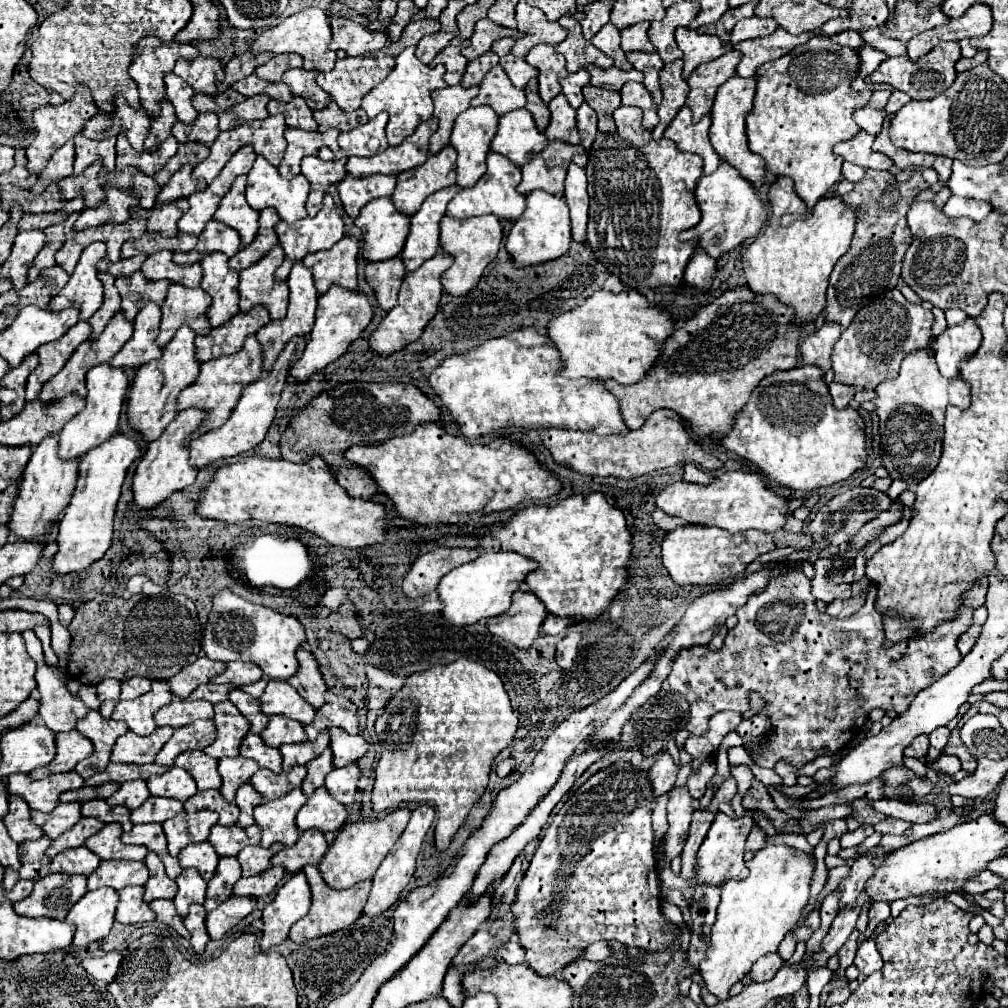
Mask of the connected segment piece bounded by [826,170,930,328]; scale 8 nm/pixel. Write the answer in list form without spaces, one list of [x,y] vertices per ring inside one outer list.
[[[866,170],[864,178],[854,184],[854,190],[842,196],[844,202],[856,208],[858,222],[850,250],[836,262],[830,274],[826,290],[826,322],[838,322],[842,328],[848,328],[854,314],[874,296],[882,296],[882,292],[896,288],[904,254],[912,242],[906,212],[914,198],[926,188],[930,186],[920,172],[914,172],[906,182],[898,182],[886,170]]]

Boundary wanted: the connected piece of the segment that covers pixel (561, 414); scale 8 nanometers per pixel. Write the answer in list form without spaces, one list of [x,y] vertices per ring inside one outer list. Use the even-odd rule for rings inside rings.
[[[522,328],[512,332],[510,336],[502,336],[498,340],[488,340],[482,348],[474,352],[448,356],[436,372],[430,376],[430,386],[442,398],[452,418],[460,424],[460,430],[466,438],[480,438],[490,434],[492,430],[518,426],[518,428],[574,428],[574,430],[590,430],[596,434],[620,434],[628,432],[624,418],[620,414],[618,400],[604,388],[602,382],[579,378],[571,380],[562,378],[558,372],[562,370],[562,358],[556,344],[538,334],[534,328]]]

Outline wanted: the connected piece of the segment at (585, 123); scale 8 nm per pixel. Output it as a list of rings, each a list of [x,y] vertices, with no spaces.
[[[582,104],[576,112],[576,128],[580,132],[580,144],[590,150],[594,138],[596,138],[596,132],[598,132],[598,120],[594,116],[594,110],[588,106],[588,104]]]

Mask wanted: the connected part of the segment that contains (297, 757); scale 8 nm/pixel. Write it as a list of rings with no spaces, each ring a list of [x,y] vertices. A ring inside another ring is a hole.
[[[324,730],[314,742],[306,740],[306,742],[300,742],[300,744],[284,744],[284,746],[280,746],[280,752],[284,756],[284,770],[290,770],[290,768],[294,768],[298,764],[308,764],[320,752],[324,752],[328,748],[328,744],[330,744],[330,736]]]

